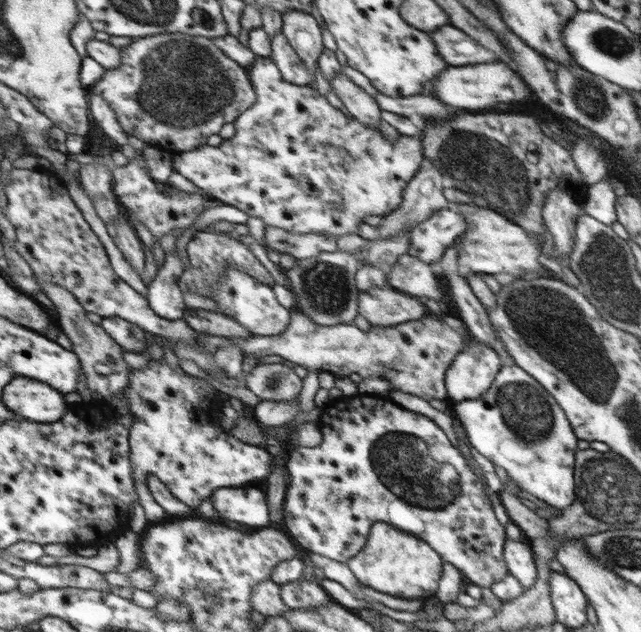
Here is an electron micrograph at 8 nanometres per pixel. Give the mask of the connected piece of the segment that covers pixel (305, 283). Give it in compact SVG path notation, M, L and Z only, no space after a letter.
M342 251L322 252L314 258L299 259L298 266L286 271L297 294L299 309L310 316L317 324L335 326L351 324L358 314L359 293L356 273L359 269L359 256Z

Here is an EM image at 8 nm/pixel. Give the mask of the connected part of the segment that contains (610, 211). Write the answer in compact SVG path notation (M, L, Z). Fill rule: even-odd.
M606 175L600 182L589 187L583 207L586 209L586 215L599 220L602 224L611 226L617 221L615 211L617 194L614 192L609 177Z

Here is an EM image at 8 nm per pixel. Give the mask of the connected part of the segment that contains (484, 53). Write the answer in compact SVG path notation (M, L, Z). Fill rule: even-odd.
M452 24L434 29L430 35L446 64L464 66L464 64L484 64L496 60L496 54L482 48L478 42L474 42L470 36L466 36L462 30L454 28Z

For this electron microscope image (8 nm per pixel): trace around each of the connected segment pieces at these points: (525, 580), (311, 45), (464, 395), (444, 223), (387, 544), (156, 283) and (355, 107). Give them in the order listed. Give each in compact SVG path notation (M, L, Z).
M506 540L505 561L509 574L518 579L524 589L532 588L537 579L537 566L527 540Z
M293 10L284 14L285 27L283 32L289 38L292 46L309 66L312 74L318 70L320 57L324 54L324 34L322 26L312 14Z
M469 335L464 351L449 367L445 376L448 400L478 400L485 395L501 371L502 358L485 342Z
M443 208L410 231L408 255L435 265L445 250L466 230L464 217L458 212Z
M387 522L373 524L364 550L346 562L361 584L407 600L426 600L435 596L438 588L441 588L446 563L427 541Z
M177 249L166 254L166 260L158 273L158 276L149 285L150 294L148 296L152 310L169 320L184 319L188 312L188 305L185 299L185 292L182 290L182 284L178 281L184 274L184 258Z
M339 72L329 83L354 119L374 129L383 124L384 113L375 98L348 79L344 72Z

